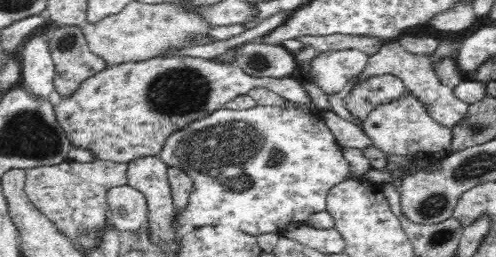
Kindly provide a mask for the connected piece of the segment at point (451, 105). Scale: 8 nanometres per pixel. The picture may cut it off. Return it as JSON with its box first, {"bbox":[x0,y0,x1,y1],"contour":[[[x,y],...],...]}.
{"bbox":[359,35,470,129],"contour":[[[455,35],[455,37],[437,38],[438,47],[433,54],[413,54],[407,52],[399,41],[386,43],[379,53],[369,56],[367,67],[363,69],[359,79],[371,77],[371,75],[396,75],[399,79],[403,80],[405,88],[427,109],[427,113],[435,122],[451,129],[456,123],[465,118],[470,105],[459,100],[455,96],[453,88],[443,84],[435,69],[437,69],[439,63],[443,63],[445,59],[452,59],[455,53],[459,53],[461,47],[463,47],[463,39],[460,36],[462,35],[459,35],[459,37]]]}

